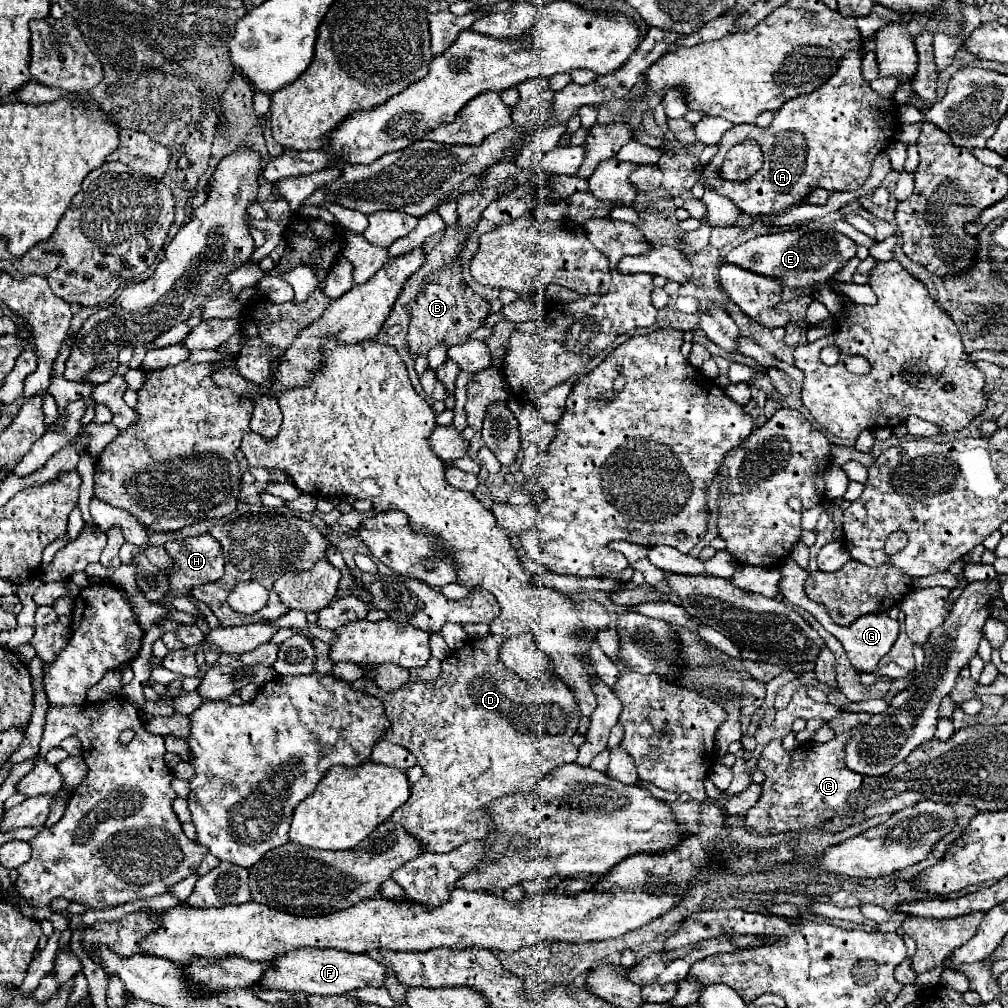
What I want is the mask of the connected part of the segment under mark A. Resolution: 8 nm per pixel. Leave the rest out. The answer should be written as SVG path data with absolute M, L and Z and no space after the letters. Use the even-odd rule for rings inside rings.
M860 50L846 52L840 66L826 84L796 100L788 100L784 108L774 112L768 128L756 124L740 124L724 132L720 150L704 168L704 186L714 186L722 196L730 198L742 212L750 216L780 214L784 208L798 204L812 188L854 192L870 176L874 158L894 140L898 120L892 98L882 98L862 78ZM744 140L756 140L764 152L762 168L748 180L724 180L720 176L726 152Z

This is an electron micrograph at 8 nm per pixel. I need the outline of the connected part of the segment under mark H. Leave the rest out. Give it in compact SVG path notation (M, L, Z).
M202 534L202 536L190 536L184 540L168 540L164 544L168 556L174 560L174 570L170 572L170 596L184 596L188 590L192 590L194 586L200 584L208 584L208 582L216 582L218 578L222 578L224 574L224 558L222 558L222 548L218 544L218 540L214 540L210 534Z

